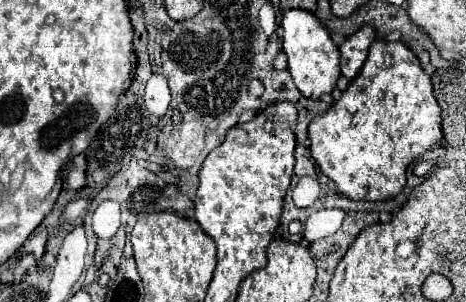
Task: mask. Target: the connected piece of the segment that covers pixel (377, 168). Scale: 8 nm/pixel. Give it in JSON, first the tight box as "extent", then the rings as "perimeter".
{"extent":[308,40,444,202],"perimeter":[[[376,40],[372,46],[370,46],[370,52],[368,52],[368,60],[364,64],[364,68],[360,70],[360,74],[350,82],[348,90],[342,92],[340,100],[336,100],[332,104],[332,108],[322,114],[322,116],[316,116],[310,126],[308,126],[308,138],[310,138],[310,154],[312,154],[312,160],[318,164],[318,168],[338,186],[340,194],[350,198],[350,200],[370,200],[370,202],[376,202],[376,200],[388,200],[388,198],[394,198],[396,194],[400,194],[406,186],[406,170],[408,166],[414,162],[414,158],[422,156],[426,150],[432,150],[436,146],[442,144],[444,136],[442,136],[442,128],[440,128],[440,106],[436,104],[436,98],[432,94],[432,82],[430,82],[430,76],[428,72],[424,72],[420,68],[420,62],[416,58],[416,54],[404,44],[404,42],[384,42],[384,40]]]}

